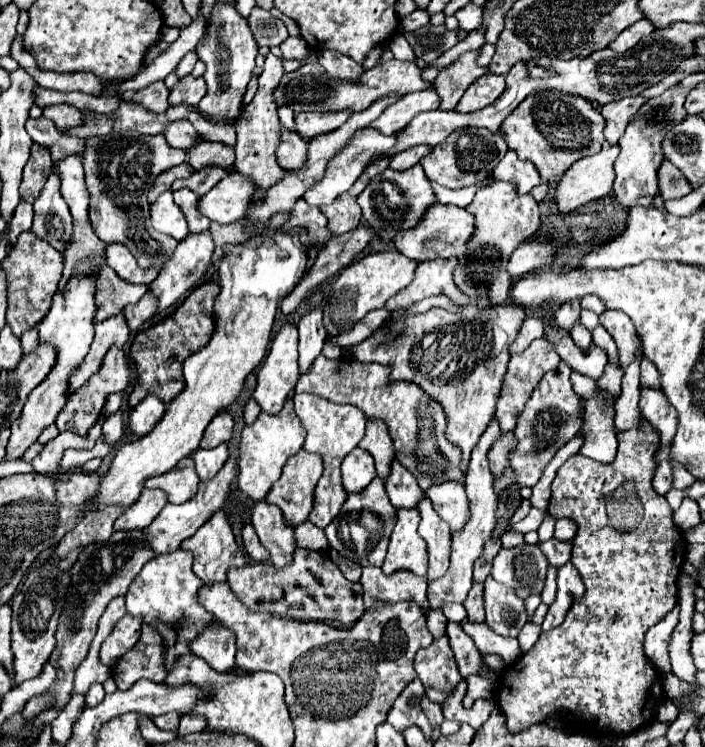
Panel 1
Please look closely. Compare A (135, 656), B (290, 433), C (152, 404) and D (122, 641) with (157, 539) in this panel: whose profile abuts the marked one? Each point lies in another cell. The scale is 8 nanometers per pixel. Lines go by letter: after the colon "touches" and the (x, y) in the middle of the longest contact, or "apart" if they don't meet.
A: apart
B: touches (237, 467)
C: apart
D: apart

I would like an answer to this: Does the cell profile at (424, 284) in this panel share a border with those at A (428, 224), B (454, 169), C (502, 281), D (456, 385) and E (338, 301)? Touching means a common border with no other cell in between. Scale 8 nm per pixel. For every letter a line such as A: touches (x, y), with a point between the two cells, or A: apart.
A: touches (438, 257)
B: apart
C: touches (461, 290)
D: touches (477, 306)
E: touches (407, 284)

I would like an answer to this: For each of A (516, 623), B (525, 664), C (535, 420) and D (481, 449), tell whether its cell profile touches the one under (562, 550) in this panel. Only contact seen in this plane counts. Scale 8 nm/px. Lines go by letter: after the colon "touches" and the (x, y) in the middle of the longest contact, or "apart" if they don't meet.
A: apart
B: touches (571, 551)
C: apart
D: apart

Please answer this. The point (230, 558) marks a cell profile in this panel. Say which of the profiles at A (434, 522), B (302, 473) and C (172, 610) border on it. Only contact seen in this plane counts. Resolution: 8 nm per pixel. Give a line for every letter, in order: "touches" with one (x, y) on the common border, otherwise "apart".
A: apart
B: apart
C: touches (191, 565)

